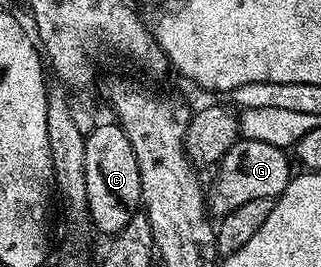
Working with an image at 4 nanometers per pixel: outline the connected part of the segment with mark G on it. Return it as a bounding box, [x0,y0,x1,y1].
[204,138,292,218]

